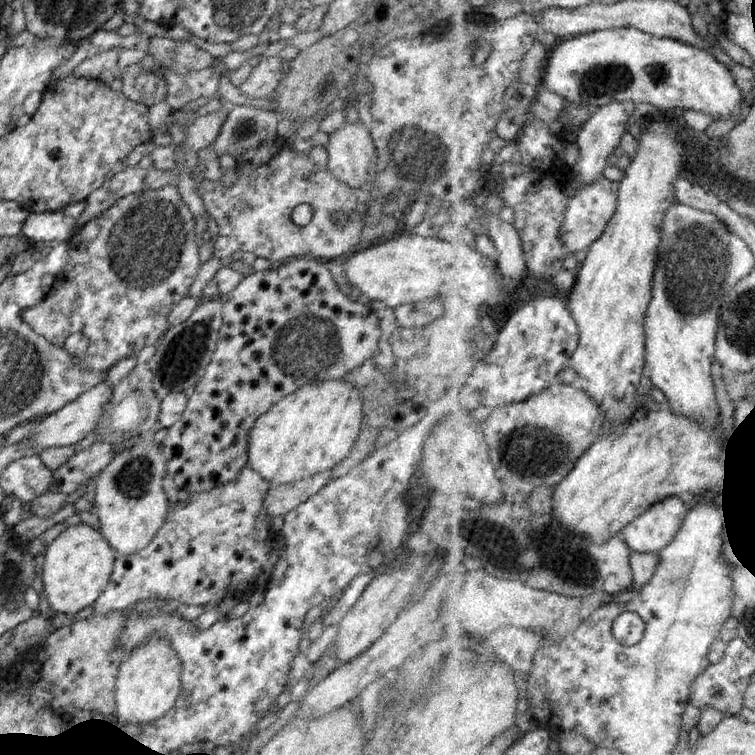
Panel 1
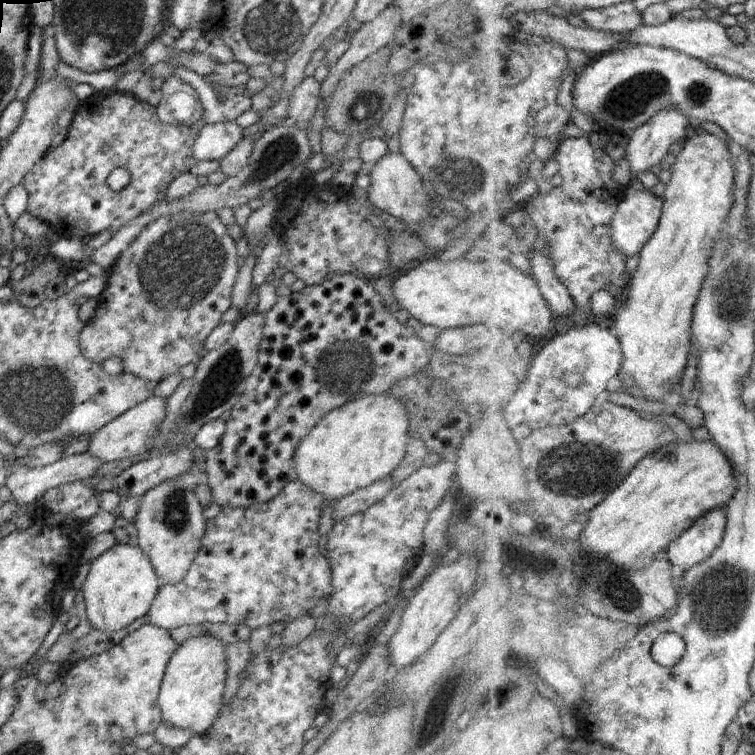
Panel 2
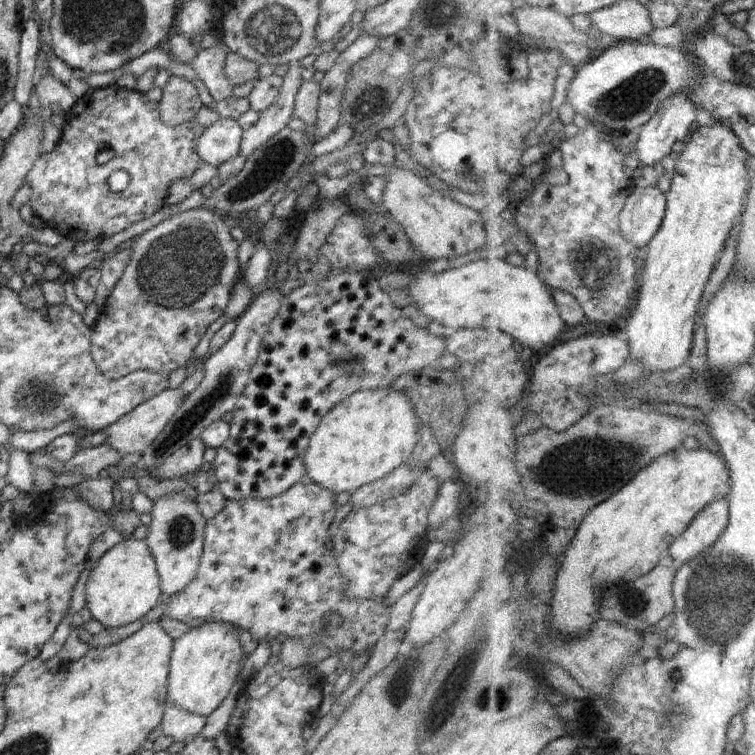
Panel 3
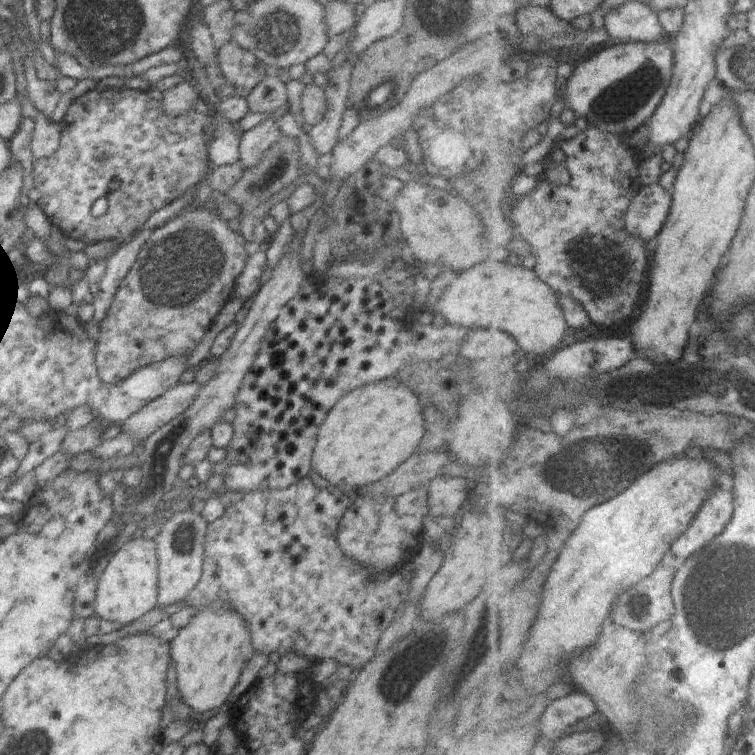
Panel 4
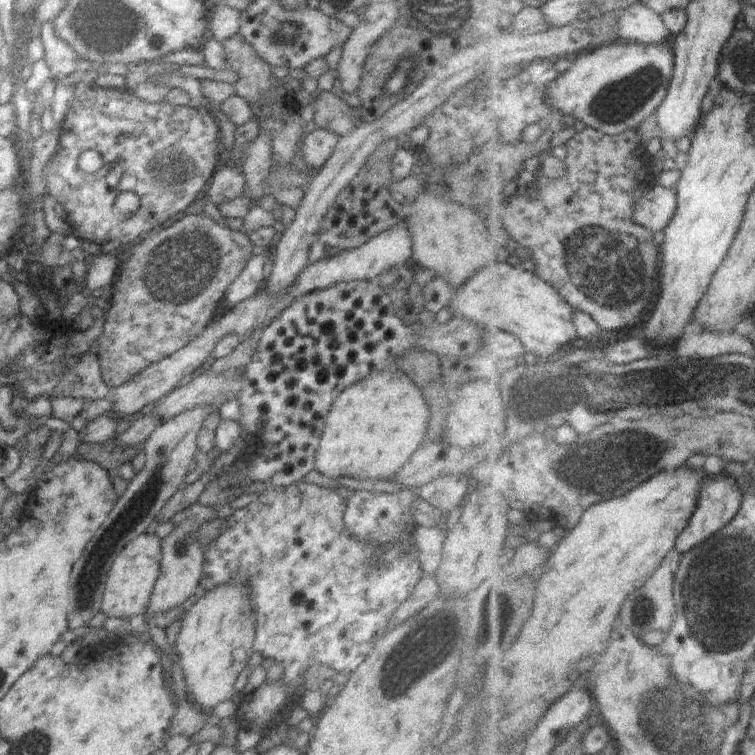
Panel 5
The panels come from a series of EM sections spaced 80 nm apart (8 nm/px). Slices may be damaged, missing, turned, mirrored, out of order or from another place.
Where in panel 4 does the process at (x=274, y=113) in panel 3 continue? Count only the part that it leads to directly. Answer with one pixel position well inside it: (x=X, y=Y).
(x=255, y=144)

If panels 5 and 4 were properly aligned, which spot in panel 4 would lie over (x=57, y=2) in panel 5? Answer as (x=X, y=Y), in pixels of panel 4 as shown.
(x=57, y=2)

